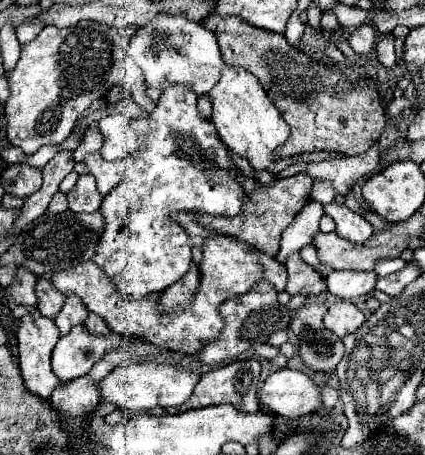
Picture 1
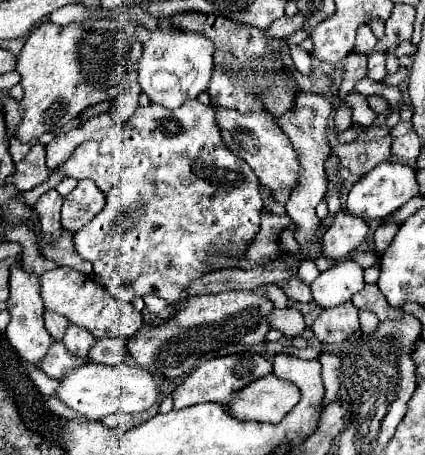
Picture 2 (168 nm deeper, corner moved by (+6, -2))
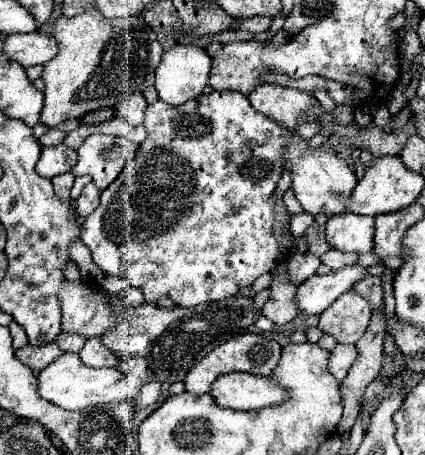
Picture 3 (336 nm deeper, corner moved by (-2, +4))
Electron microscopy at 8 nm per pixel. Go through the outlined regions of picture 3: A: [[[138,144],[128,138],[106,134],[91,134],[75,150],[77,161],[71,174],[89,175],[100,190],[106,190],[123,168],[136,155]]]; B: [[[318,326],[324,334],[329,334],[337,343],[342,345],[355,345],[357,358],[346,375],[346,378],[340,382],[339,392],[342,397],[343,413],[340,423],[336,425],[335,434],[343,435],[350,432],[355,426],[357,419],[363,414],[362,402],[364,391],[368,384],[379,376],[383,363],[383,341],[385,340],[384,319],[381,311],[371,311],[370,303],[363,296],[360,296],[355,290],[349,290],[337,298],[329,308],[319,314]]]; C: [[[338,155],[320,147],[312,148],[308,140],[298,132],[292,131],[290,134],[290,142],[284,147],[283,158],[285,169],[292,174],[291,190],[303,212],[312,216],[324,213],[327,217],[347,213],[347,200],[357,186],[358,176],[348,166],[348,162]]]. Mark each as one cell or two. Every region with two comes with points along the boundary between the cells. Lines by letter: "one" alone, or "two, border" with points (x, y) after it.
A: one
B: two, border (373, 311), (367, 326), (354, 342), (355, 344)
C: one

